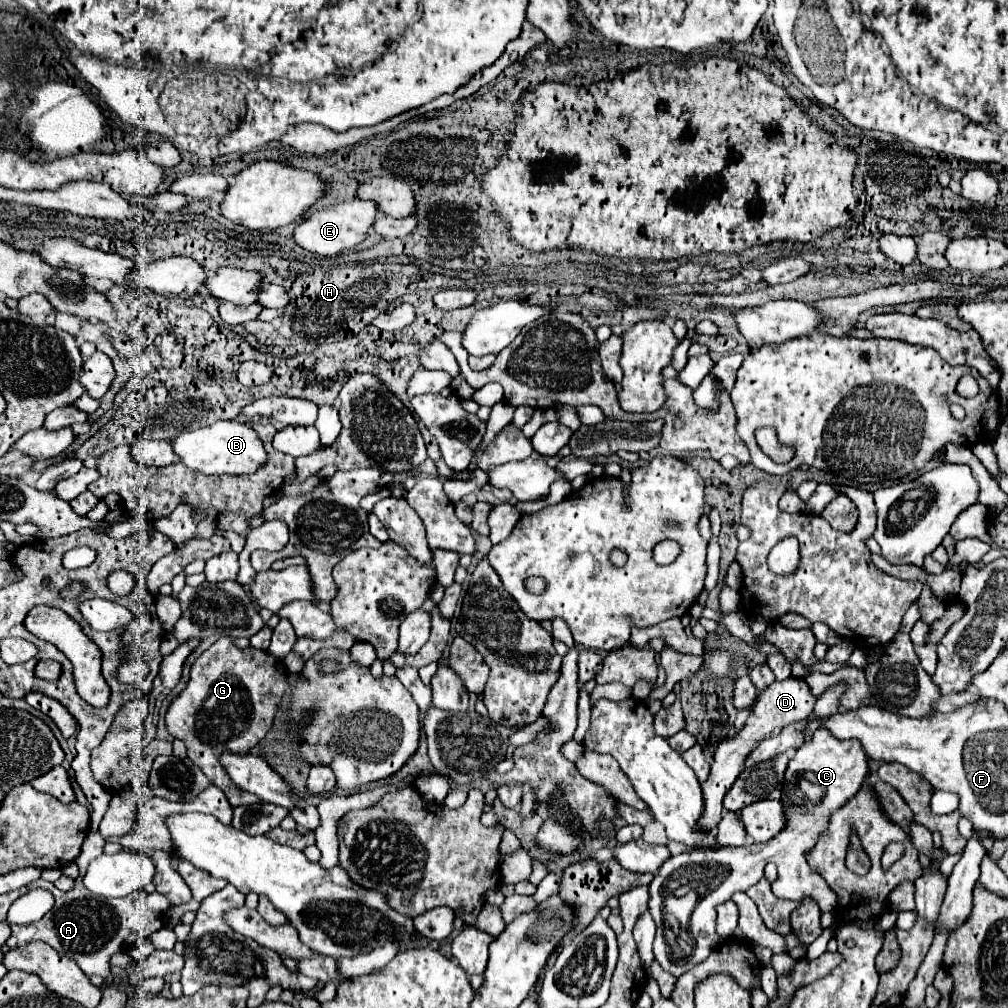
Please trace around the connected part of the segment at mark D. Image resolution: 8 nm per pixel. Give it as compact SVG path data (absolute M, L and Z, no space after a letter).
M788 677L784 681L774 681L768 689L760 691L756 705L752 707L752 715L748 717L746 725L742 727L740 733L726 737L724 741L718 743L716 751L714 751L714 761L712 761L712 769L708 779L702 783L702 791L704 791L704 815L700 819L700 827L702 829L714 829L720 823L720 813L722 813L722 799L724 795L730 791L730 785L734 785L734 781L738 779L738 775L742 773L742 765L744 759L758 747L758 743L762 739L770 739L776 737L784 727L798 723L802 719L806 719L808 715L812 715L814 705L816 705L814 693L810 691L810 687L806 685L806 681L798 679L798 677Z

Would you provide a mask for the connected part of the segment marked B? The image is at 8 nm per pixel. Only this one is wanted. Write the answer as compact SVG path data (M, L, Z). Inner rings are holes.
M216 421L210 427L186 431L174 439L174 451L190 469L200 473L226 473L226 475L250 475L262 469L268 461L268 453L262 445L260 435L246 423L240 421Z

